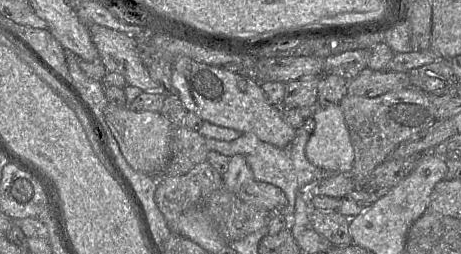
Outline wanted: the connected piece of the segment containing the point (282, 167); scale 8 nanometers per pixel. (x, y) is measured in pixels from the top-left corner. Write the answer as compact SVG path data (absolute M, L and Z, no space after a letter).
M308 117L305 124L296 129L295 138L285 148L278 148L263 142L252 133L241 133L207 121L203 122L198 132L205 138L209 151L216 151L227 157L232 157L236 154L242 155L252 170L255 180L272 184L284 192L287 198L287 205L282 212L287 216L286 229L291 230L297 195L306 192L315 182L319 181L321 172L321 169L311 164L305 156L305 146L313 133L314 126L313 117Z

